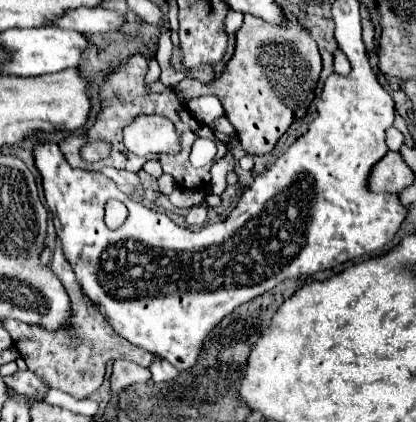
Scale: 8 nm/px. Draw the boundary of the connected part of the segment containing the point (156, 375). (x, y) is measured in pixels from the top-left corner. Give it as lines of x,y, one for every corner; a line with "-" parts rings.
157,358
157,362
153,362
153,366
149,366
149,370
151,370
153,382
169,382
179,376
179,370
161,358

